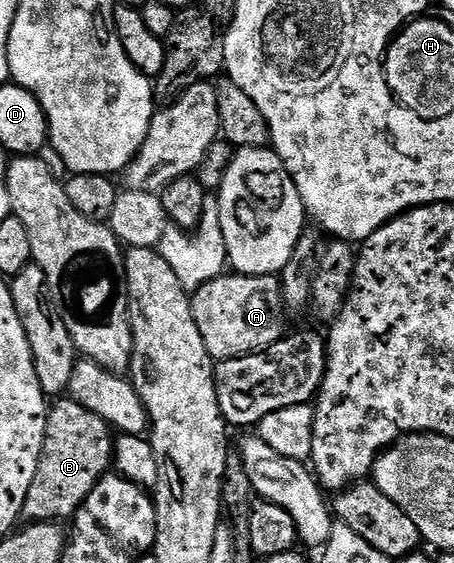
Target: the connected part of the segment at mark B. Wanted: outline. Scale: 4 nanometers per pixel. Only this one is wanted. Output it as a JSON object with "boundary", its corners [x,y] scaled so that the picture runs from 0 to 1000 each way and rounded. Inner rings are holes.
{"boundary":[[[143,703],[117,716],[104,728],[108,744],[99,755],[86,831],[77,853],[68,853],[68,867],[59,867],[59,888],[51,888],[46,904],[46,920],[64,931],[159,922],[183,888],[200,881],[200,867],[209,867],[249,828],[253,771],[240,751],[183,725],[163,707]]]}

